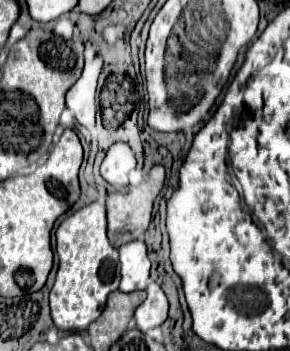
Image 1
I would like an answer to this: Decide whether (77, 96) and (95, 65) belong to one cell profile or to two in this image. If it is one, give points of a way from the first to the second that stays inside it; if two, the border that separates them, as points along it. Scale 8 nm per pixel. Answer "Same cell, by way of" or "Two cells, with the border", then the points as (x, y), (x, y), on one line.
Same cell, by way of (88, 81)

